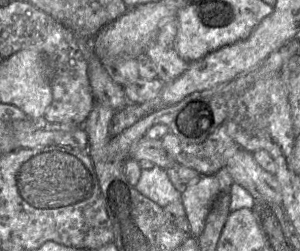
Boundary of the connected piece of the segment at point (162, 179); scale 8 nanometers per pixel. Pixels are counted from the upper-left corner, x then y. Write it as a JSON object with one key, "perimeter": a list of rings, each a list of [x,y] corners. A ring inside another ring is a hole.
{"perimeter":[[[159,166],[141,169],[140,179],[135,189],[161,208],[171,202],[181,200],[182,195],[170,181],[166,169]]]}

